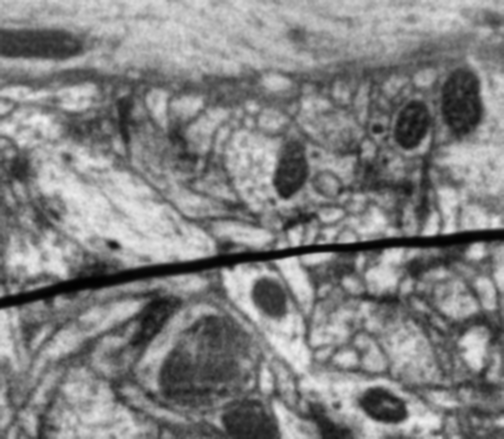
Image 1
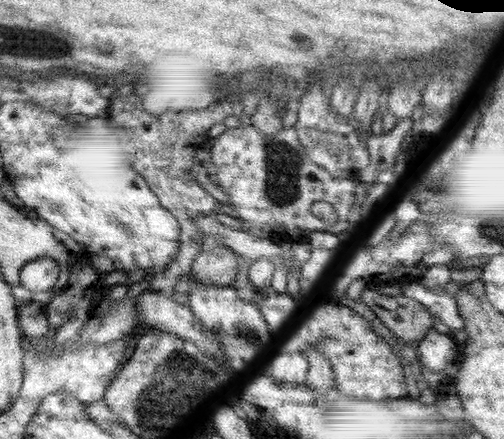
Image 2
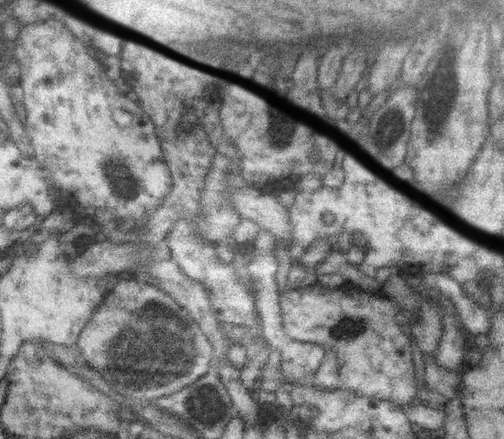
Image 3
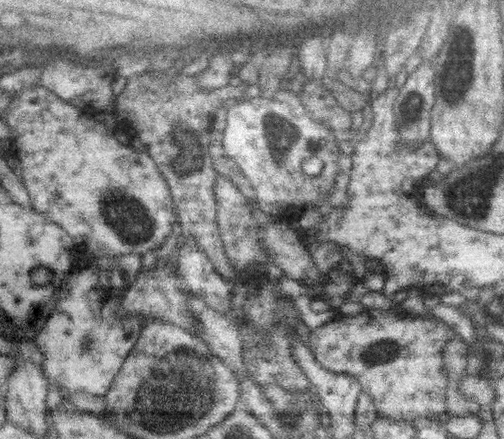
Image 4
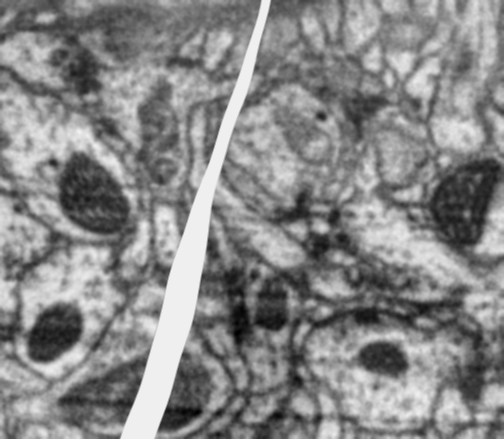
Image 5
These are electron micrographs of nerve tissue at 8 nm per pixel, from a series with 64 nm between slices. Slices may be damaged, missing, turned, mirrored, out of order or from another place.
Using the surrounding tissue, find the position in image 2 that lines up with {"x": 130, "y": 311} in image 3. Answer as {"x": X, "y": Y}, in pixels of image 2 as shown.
{"x": 156, "y": 365}

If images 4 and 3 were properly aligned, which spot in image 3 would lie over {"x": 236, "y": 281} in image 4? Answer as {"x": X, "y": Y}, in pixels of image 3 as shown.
{"x": 219, "y": 245}

